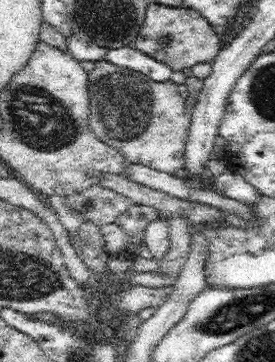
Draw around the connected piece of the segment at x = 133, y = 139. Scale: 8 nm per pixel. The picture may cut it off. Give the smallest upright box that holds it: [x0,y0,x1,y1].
[88,59,196,174]

